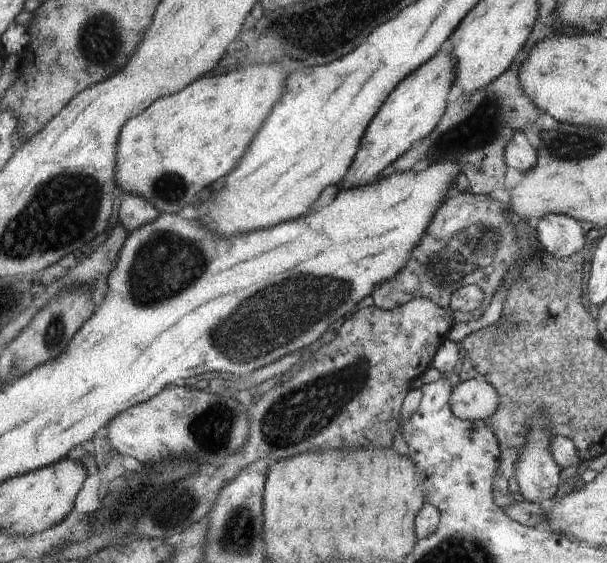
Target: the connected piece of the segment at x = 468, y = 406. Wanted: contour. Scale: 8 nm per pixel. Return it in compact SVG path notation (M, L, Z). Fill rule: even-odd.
M477 376L452 387L449 405L458 420L486 422L497 408L498 396L487 381Z

